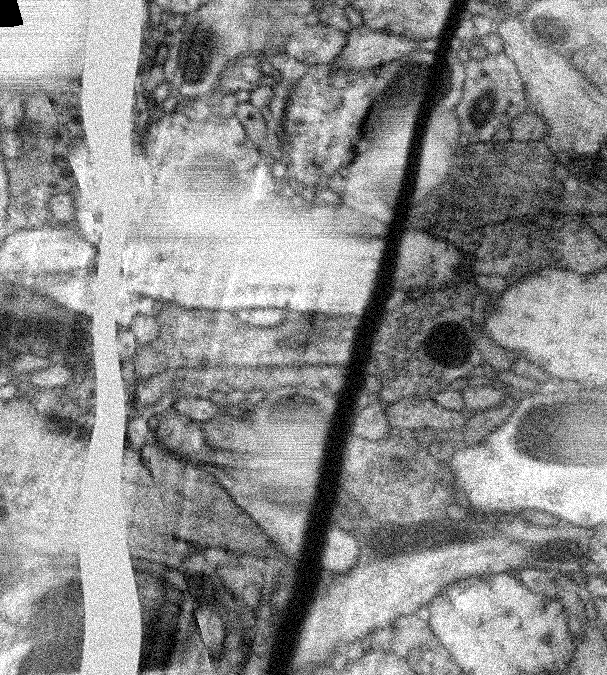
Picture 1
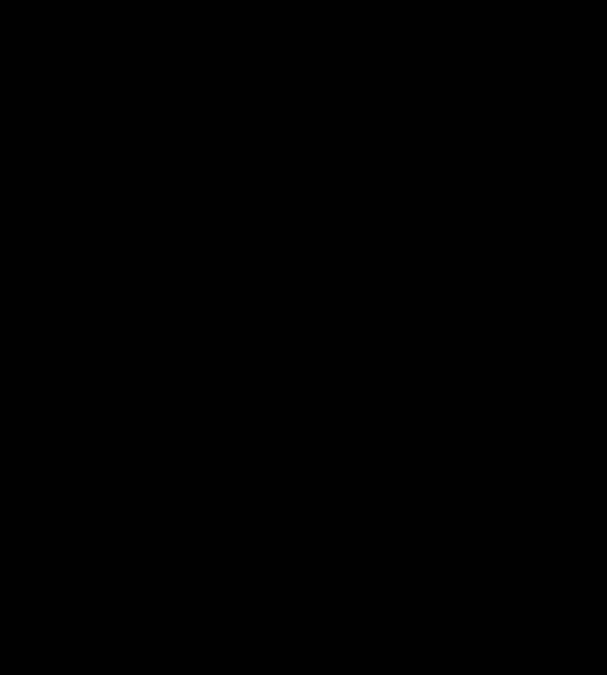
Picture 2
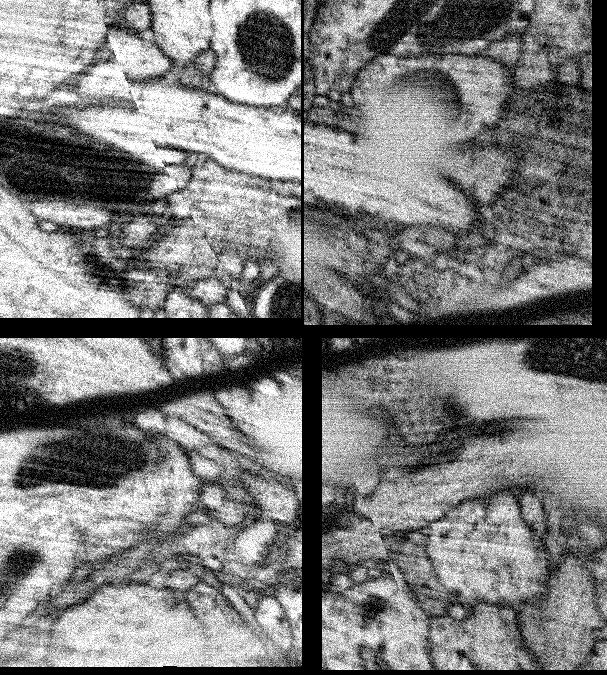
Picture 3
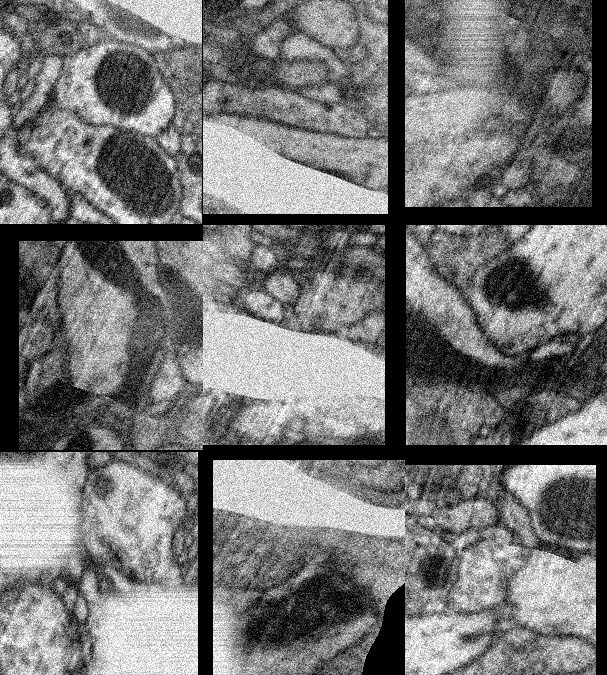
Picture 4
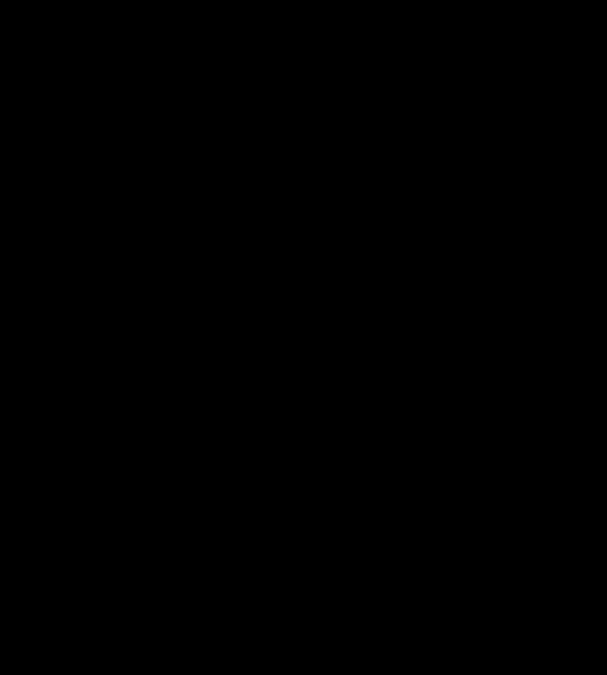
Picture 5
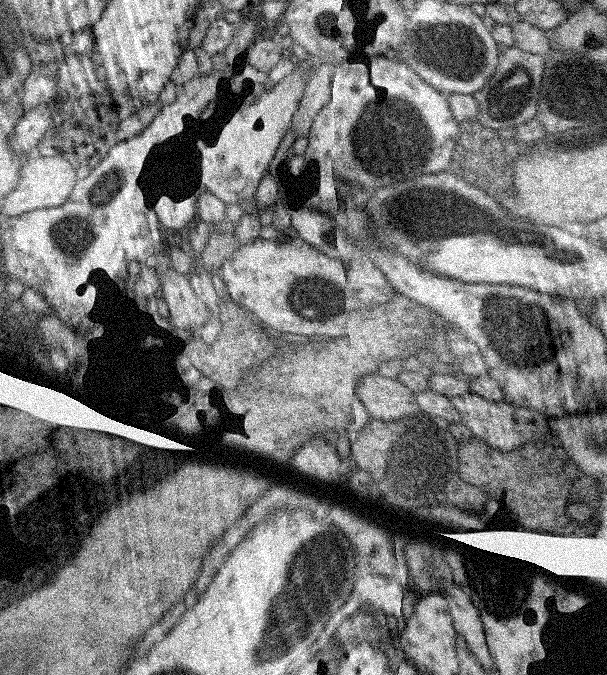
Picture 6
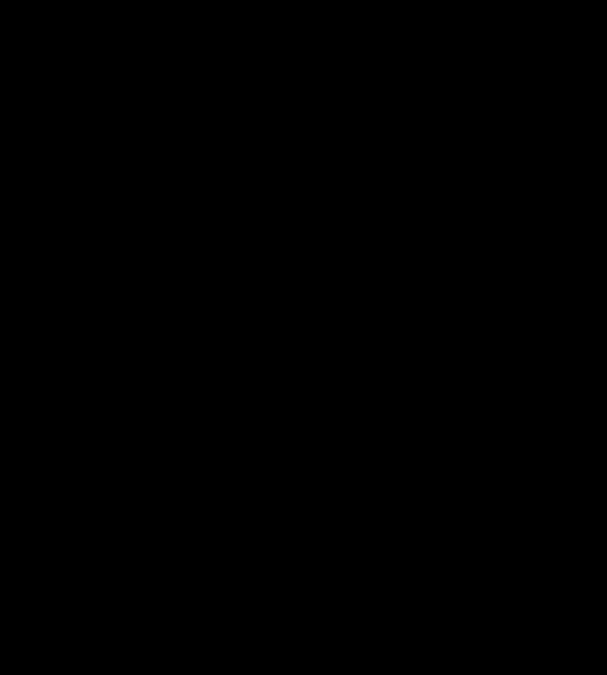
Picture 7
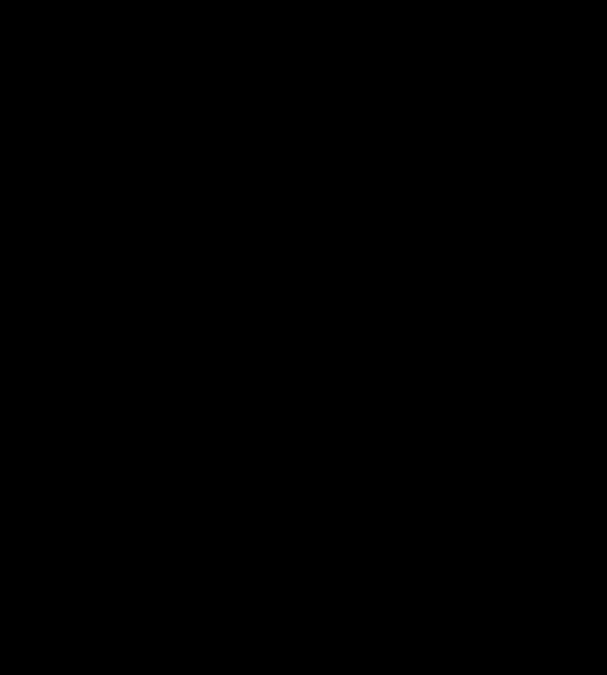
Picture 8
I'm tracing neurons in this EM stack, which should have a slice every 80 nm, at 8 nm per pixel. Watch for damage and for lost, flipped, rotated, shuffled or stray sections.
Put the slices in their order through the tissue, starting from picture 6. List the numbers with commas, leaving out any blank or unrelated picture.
6, 4, 1, 3

